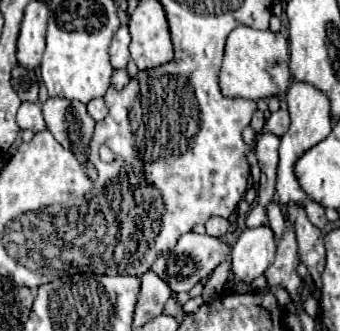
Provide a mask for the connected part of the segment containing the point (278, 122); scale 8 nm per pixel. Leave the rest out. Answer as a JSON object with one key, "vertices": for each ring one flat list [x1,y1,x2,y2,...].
{"vertices":[[284,109,272,113,270,119,264,125,266,131,270,131,270,133,274,133,278,137,282,137,288,131,288,127,290,127,290,117,288,117,288,111,284,111]]}

